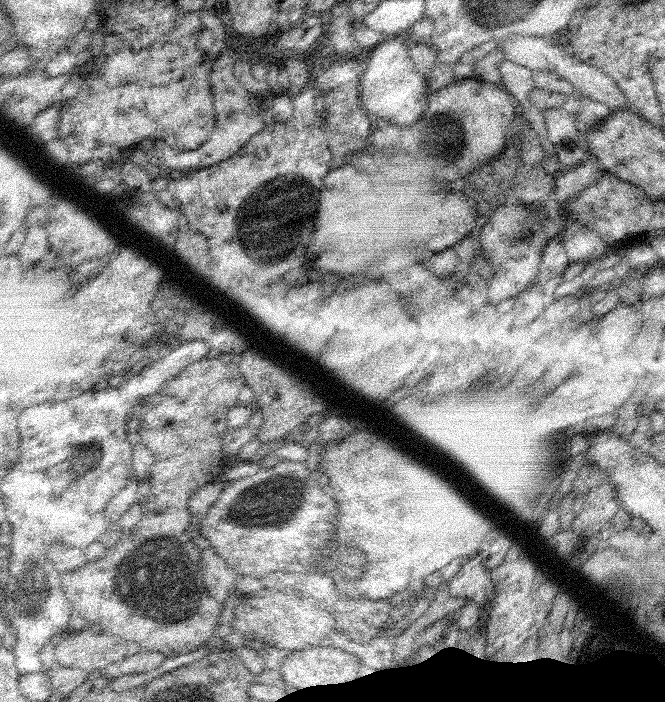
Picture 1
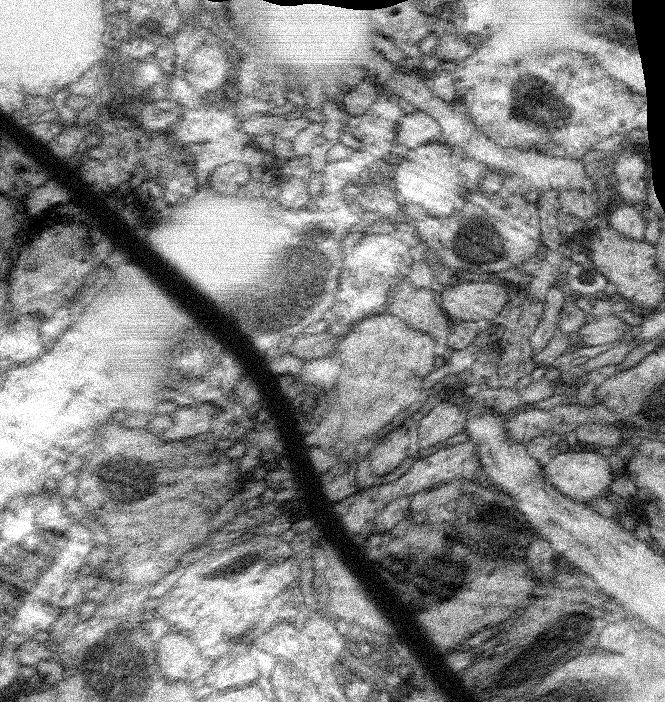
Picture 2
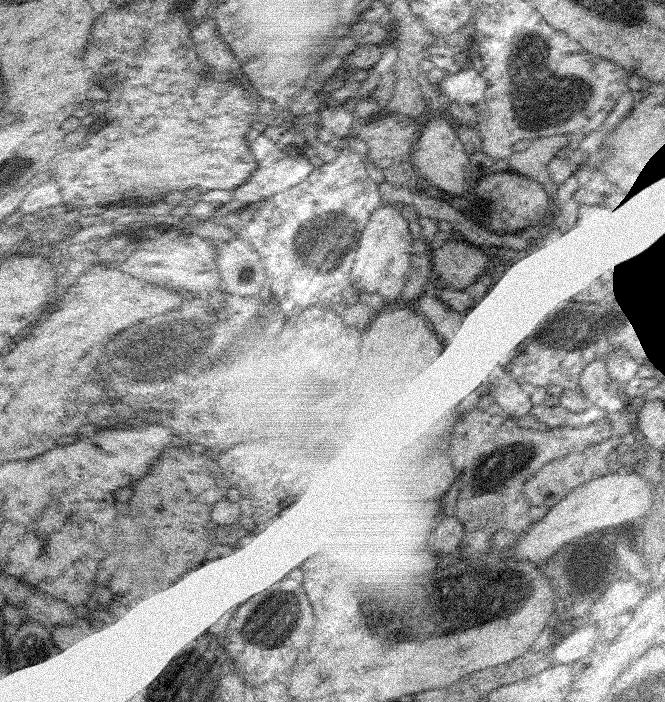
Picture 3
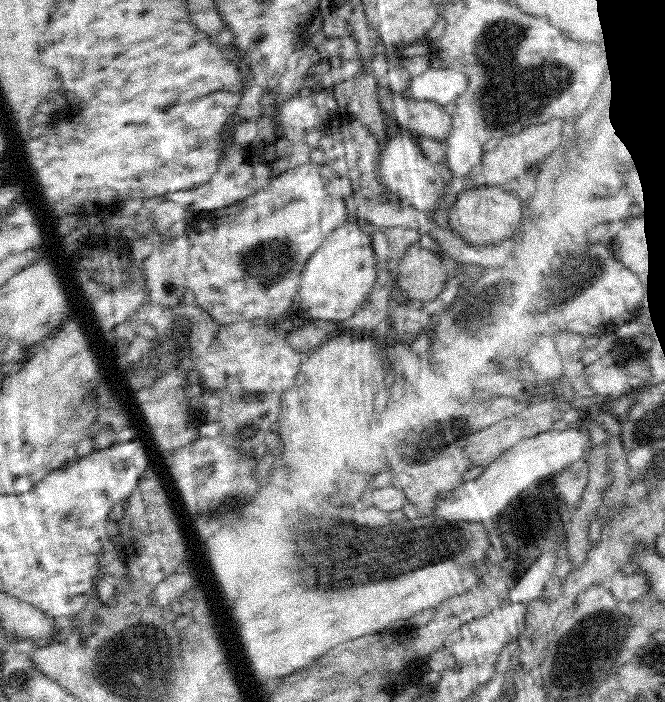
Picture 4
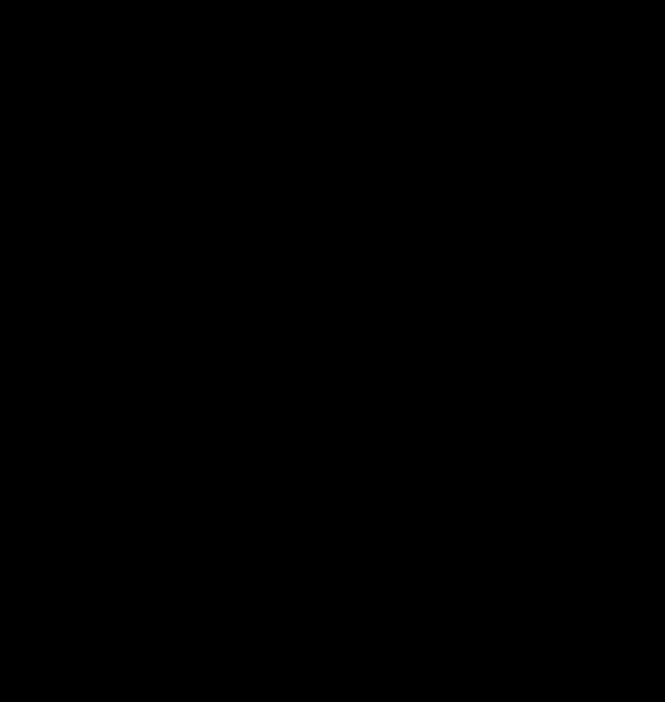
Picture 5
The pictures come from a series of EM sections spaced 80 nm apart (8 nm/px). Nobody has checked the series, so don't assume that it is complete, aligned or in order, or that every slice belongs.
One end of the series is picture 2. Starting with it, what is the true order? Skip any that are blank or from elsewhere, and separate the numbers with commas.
2, 1, 3, 4

